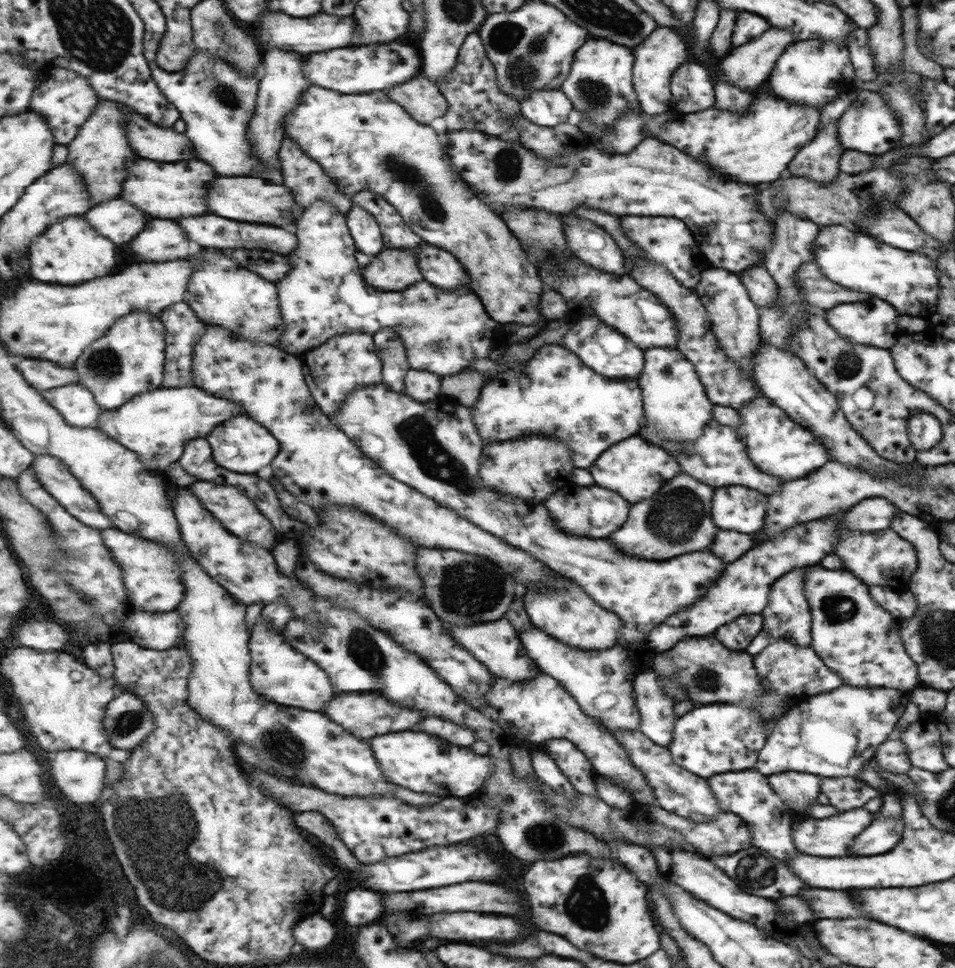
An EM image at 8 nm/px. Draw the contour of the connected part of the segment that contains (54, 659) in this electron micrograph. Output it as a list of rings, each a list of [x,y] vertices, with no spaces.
[[[13,648],[1,658],[1,672],[9,678],[15,698],[23,710],[23,720],[29,726],[31,736],[45,750],[74,751],[84,750],[105,759],[124,763],[131,758],[131,750],[115,748],[111,743],[109,732],[105,729],[106,712],[109,704],[120,693],[118,681],[101,676],[89,665],[77,662],[71,654],[61,652],[39,652],[35,648]]]

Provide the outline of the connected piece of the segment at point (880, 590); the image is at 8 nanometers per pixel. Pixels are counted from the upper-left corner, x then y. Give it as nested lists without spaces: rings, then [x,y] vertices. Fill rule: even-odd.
[[[868,586],[871,597],[891,616],[908,619],[917,614],[917,600],[911,592],[899,592],[884,586]]]

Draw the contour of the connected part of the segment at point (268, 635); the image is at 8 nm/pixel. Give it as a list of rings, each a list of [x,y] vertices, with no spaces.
[[[260,617],[254,626],[250,642],[253,666],[250,668],[250,680],[258,693],[271,702],[292,707],[324,712],[337,692],[326,669],[321,670],[309,656],[305,656],[286,640],[285,633],[274,628],[267,618]]]

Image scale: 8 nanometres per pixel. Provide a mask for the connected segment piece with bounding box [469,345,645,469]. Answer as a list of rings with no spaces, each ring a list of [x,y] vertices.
[[[558,345],[541,346],[526,361],[522,369],[507,369],[498,373],[482,388],[479,402],[471,411],[475,414],[475,425],[485,444],[513,440],[520,436],[548,436],[551,440],[563,440],[570,449],[572,464],[577,468],[590,466],[606,448],[637,434],[642,422],[642,389],[637,378],[631,380],[609,380],[594,369],[587,368],[575,354]]]

